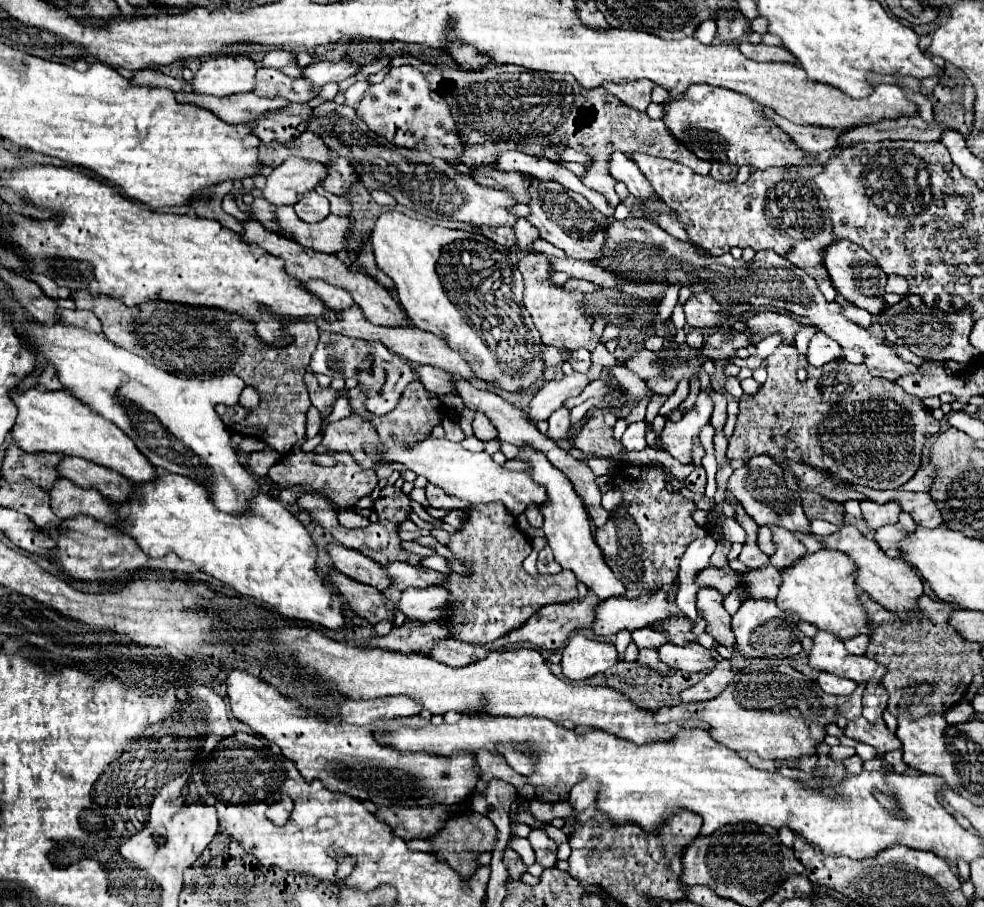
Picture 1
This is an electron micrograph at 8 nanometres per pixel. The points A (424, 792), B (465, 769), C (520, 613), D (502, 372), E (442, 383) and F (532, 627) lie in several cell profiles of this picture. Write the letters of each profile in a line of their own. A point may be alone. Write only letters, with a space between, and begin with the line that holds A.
A B
C
D
E
F

